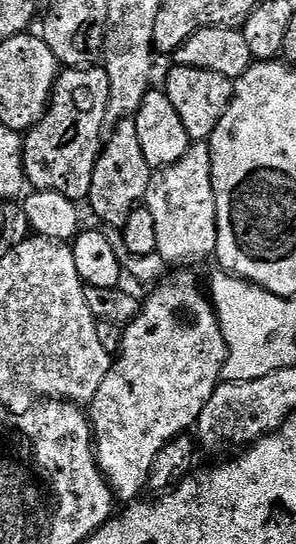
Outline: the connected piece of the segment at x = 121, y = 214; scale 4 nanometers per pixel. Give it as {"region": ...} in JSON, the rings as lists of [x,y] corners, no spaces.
{"region":[[[136,118],[120,119],[118,123],[112,124],[102,149],[97,154],[95,173],[91,177],[87,206],[93,210],[94,217],[102,219],[106,228],[124,228],[127,217],[136,207],[142,206],[154,170],[147,157],[143,157]]]}

